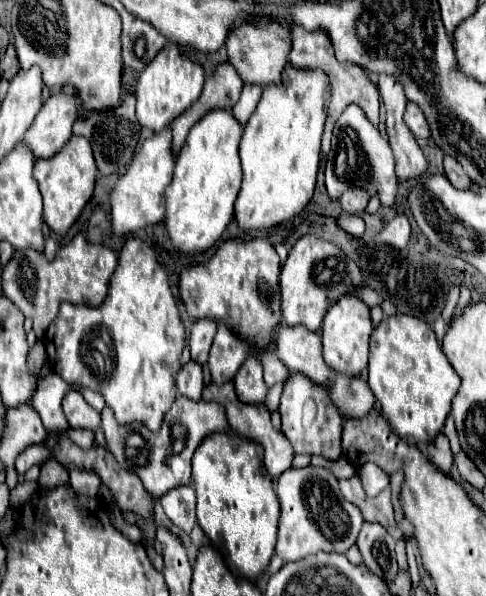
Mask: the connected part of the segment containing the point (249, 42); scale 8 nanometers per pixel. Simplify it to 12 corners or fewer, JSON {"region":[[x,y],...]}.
{"region":[[277,21],[229,31],[229,63],[245,83],[281,81],[291,31]]}

